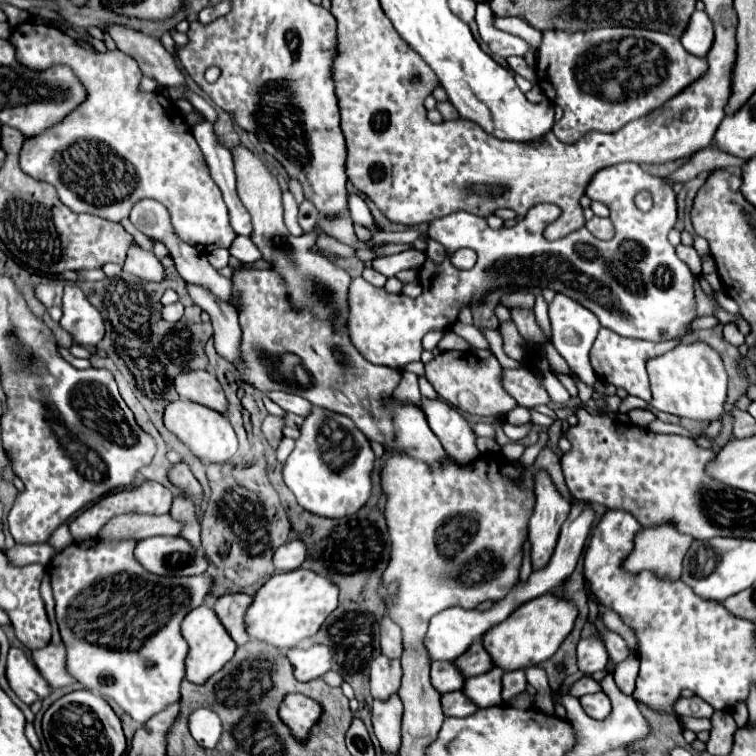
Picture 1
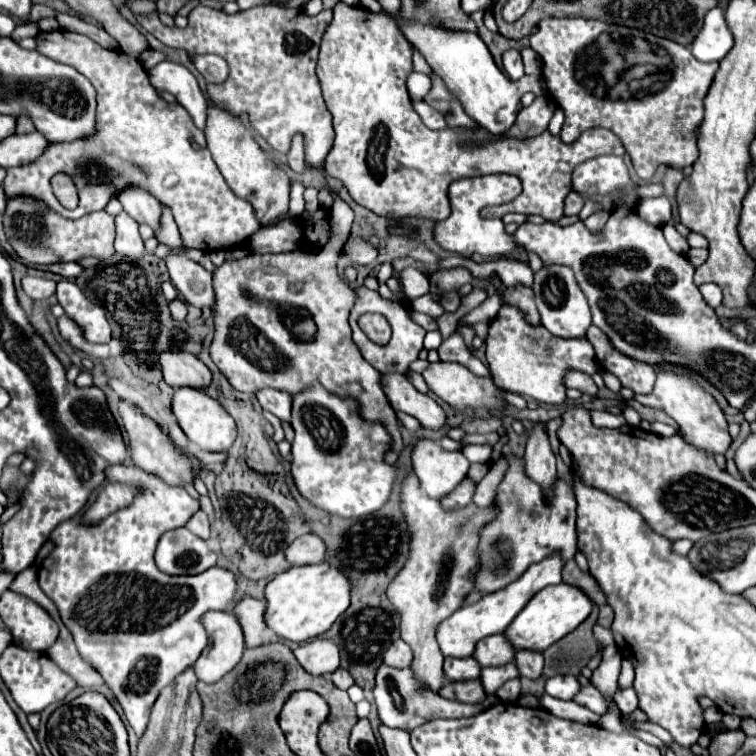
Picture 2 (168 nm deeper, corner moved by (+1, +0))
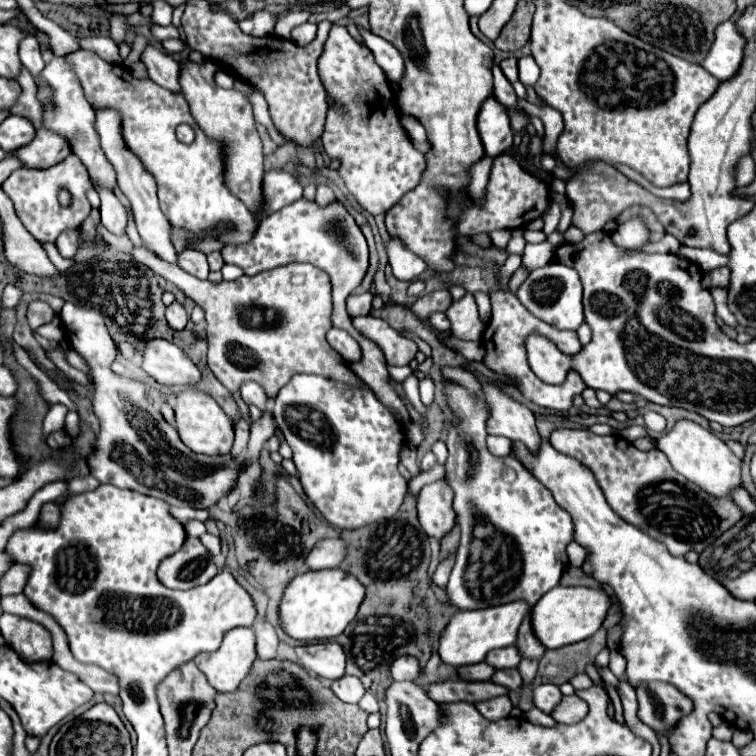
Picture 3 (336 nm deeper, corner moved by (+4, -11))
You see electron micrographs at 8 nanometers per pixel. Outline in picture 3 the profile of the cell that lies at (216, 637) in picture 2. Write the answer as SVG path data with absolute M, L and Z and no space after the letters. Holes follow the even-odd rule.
M233 628L225 634L219 650L205 652L193 660L213 688L219 692L235 692L257 660L255 634L251 628Z

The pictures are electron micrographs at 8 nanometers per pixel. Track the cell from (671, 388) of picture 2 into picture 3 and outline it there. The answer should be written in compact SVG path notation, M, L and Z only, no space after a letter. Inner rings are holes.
M681 420L675 424L671 432L657 440L657 448L665 452L671 466L685 476L689 482L697 484L701 490L711 494L713 498L729 498L735 488L741 486L741 460L727 448L723 440L719 440L709 428L701 428L695 422Z

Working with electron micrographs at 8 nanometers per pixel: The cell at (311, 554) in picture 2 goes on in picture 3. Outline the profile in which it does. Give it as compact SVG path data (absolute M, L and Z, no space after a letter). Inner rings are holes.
M329 538L315 544L313 552L307 556L307 564L311 570L337 568L347 556L347 546L341 538Z

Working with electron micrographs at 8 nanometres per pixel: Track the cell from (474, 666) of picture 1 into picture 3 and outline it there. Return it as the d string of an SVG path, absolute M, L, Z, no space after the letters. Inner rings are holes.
M507 646L501 650L489 652L489 656L485 660L489 664L493 664L495 668L517 668L521 662L521 654L519 654L517 646Z

